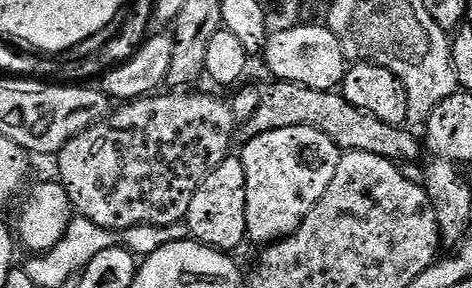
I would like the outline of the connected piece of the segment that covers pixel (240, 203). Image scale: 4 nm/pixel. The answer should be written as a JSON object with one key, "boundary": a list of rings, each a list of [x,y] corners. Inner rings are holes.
{"boundary":[[[228,158],[200,185],[184,221],[189,235],[199,244],[220,252],[233,253],[233,248],[246,244],[246,178],[241,159]]]}

